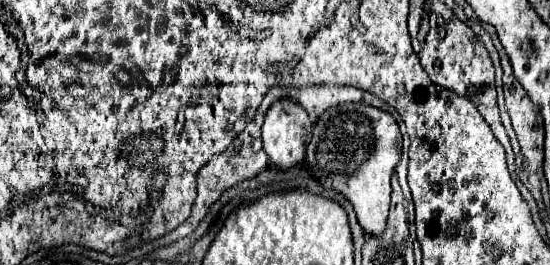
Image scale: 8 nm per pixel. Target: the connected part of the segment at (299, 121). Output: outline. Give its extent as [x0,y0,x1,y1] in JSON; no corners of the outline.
[262,99,312,169]

